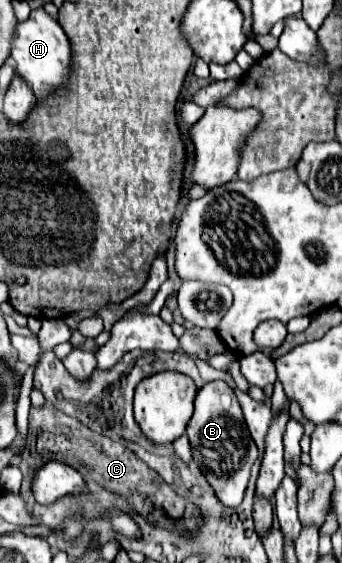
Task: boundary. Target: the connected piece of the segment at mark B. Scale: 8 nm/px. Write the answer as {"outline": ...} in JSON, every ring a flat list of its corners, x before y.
{"outline":[[210,381,198,391,194,415,186,427,186,435,190,437,192,457,216,491,216,497,226,507,238,507,248,485,250,467,258,457,258,449,248,433,238,399,224,381]]}

